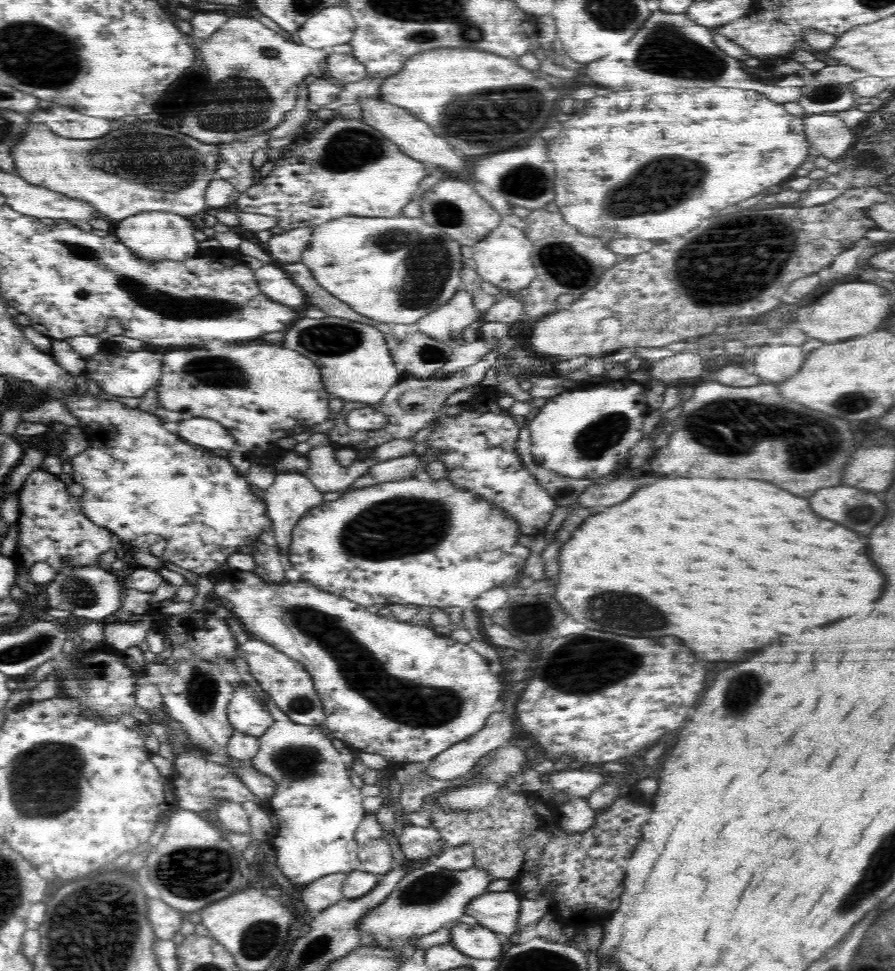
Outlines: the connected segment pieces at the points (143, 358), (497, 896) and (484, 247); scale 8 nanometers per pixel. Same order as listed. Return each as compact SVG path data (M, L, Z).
M124 350L124 358L120 356L104 356L104 354L94 354L90 358L86 358L86 372L88 378L92 378L94 382L100 384L100 388L106 394L112 396L144 396L150 386L156 386L156 382L160 380L160 370L162 370L162 354L150 352L150 350L138 350L138 352L126 352Z
M514 891L506 892L486 892L478 898L474 898L468 906L466 906L465 914L476 918L478 925L489 928L496 933L504 933L509 938L515 939L517 933L520 932L519 912L520 898L516 896Z
M507 223L494 228L484 240L480 240L473 246L475 254L473 258L478 265L477 273L480 278L494 284L497 288L503 288L504 294L510 292L510 294L517 295L537 276L534 263L531 261L532 242L526 230L518 229Z

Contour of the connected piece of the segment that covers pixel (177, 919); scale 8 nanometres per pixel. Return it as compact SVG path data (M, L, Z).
M148 898L147 919L158 939L170 940L181 928L184 916L161 899Z

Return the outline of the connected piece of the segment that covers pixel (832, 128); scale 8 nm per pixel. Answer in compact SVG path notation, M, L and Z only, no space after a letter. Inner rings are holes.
M836 113L811 114L804 119L808 144L818 150L820 156L834 160L852 146L850 130Z

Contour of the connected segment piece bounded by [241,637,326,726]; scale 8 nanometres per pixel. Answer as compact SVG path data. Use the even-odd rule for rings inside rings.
M253 638L246 642L242 647L243 658L248 666L249 673L260 682L260 686L264 690L264 696L272 700L274 704L284 713L290 716L290 719L298 724L322 724L326 714L322 710L322 702L320 697L312 688L313 680L310 680L307 670L296 660L284 655L282 652L276 651L270 644L260 639Z

